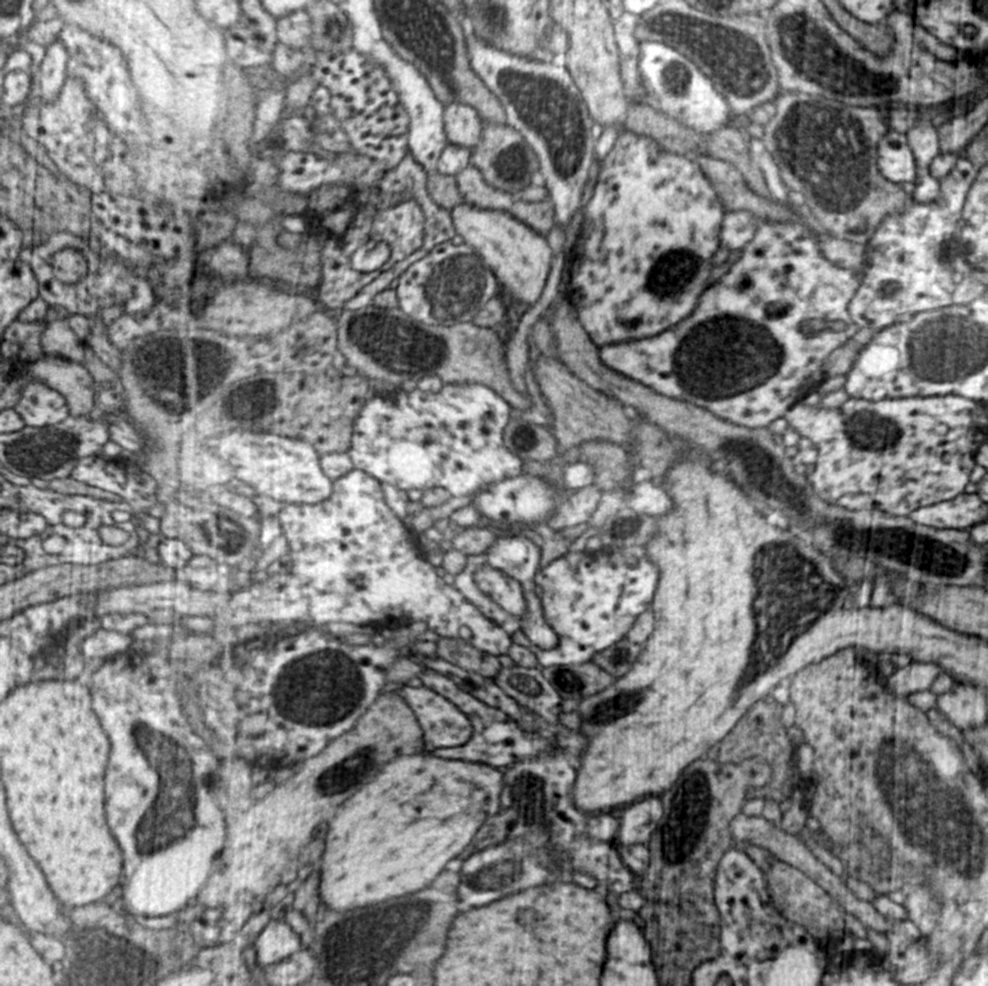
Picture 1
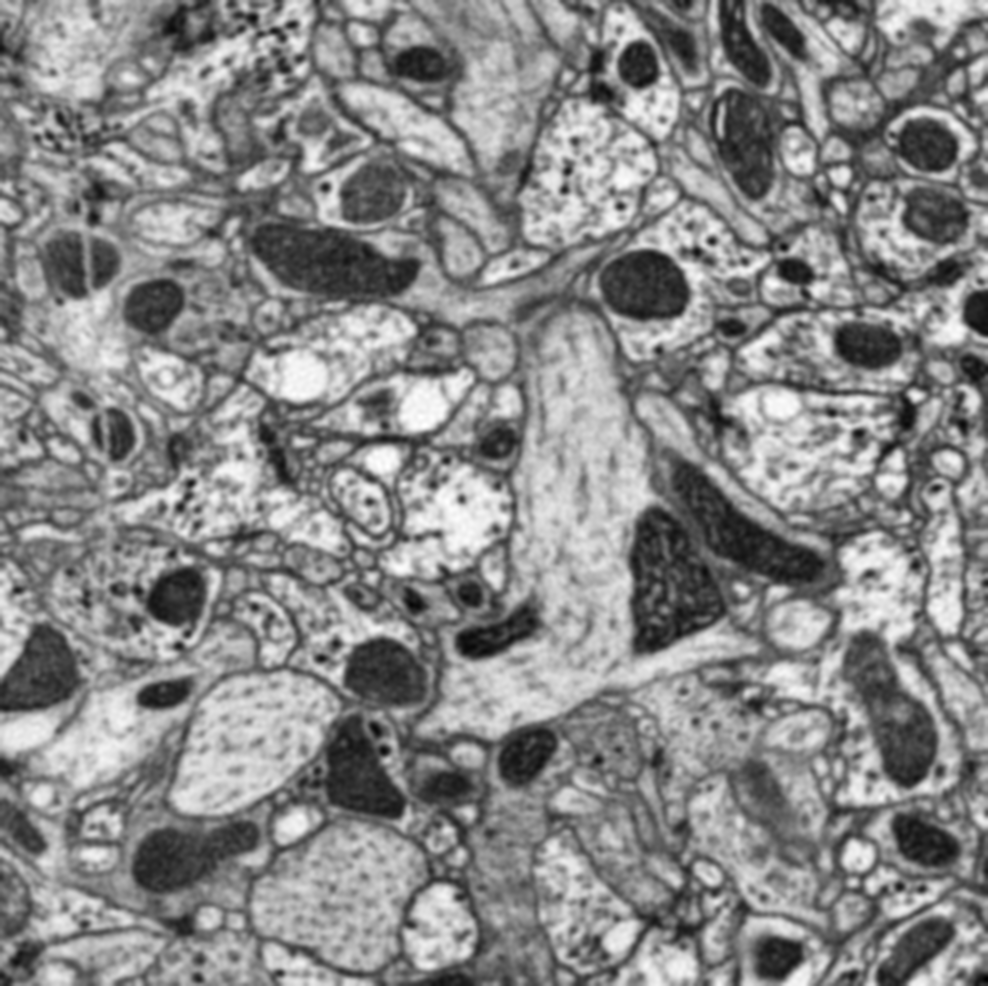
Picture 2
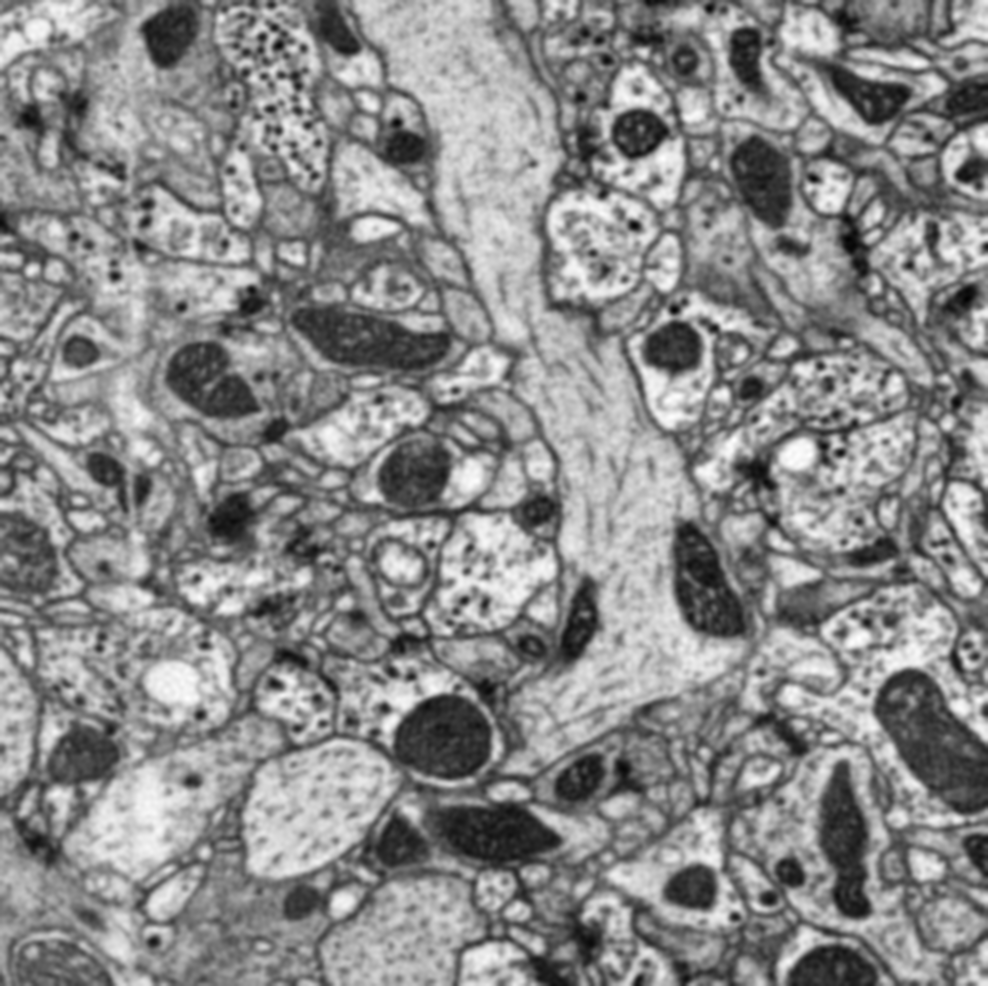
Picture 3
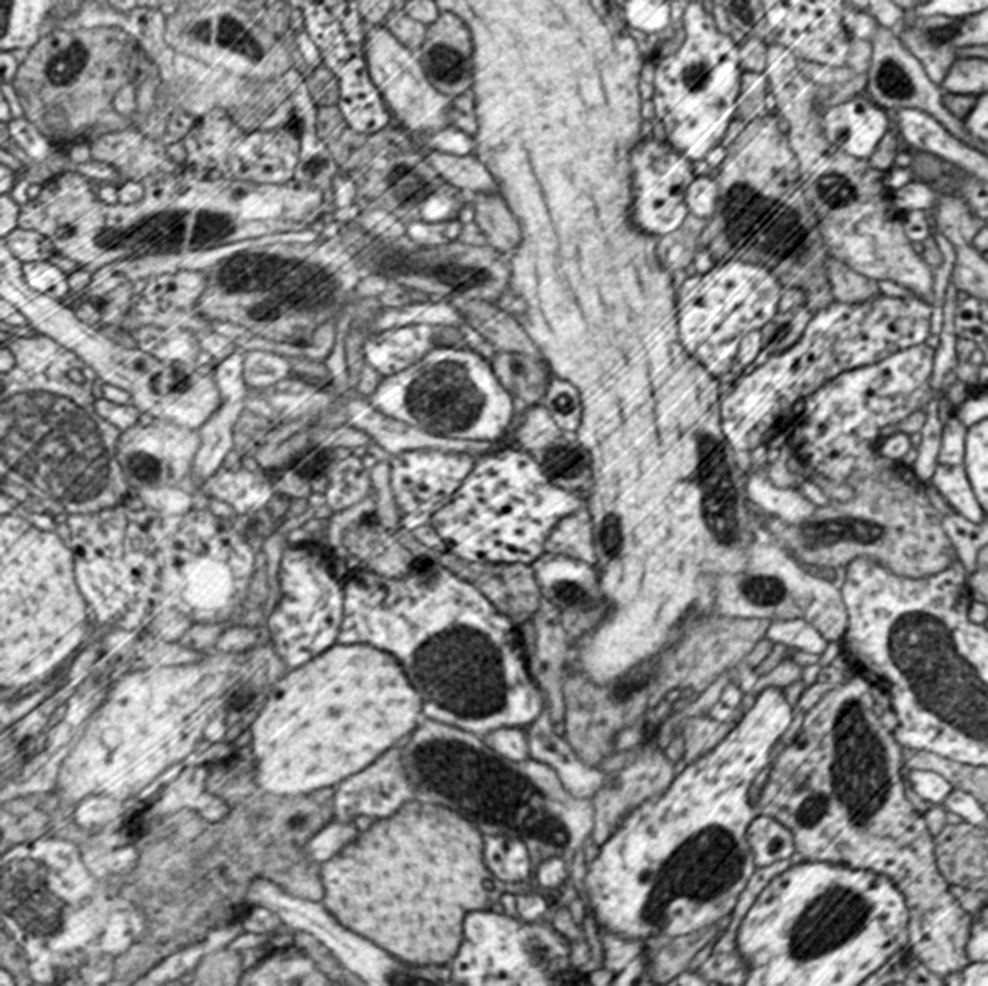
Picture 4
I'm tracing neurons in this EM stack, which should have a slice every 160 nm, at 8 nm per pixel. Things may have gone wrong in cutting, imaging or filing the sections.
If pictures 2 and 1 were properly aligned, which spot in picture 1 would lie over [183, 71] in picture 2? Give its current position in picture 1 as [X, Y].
[296, 176]

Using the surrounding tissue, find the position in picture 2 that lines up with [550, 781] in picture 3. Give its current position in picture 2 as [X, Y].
[497, 741]

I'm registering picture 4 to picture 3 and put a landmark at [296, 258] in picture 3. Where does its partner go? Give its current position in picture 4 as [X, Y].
[349, 177]

